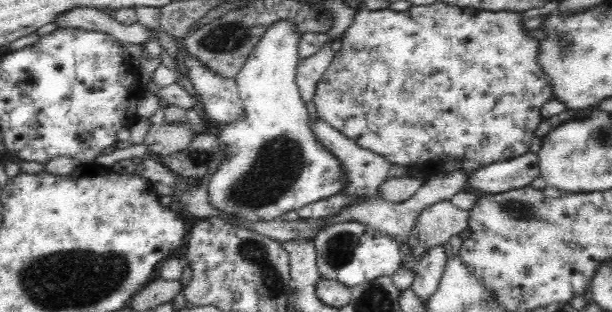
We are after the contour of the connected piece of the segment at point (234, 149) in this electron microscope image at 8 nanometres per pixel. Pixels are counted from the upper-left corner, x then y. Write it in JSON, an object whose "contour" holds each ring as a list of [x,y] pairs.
{"contour":[[[286,19],[275,21],[261,35],[243,68],[234,78],[245,113],[241,119],[229,125],[220,125],[217,129],[220,145],[226,151],[223,163],[209,177],[208,183],[209,204],[217,210],[247,221],[269,221],[289,211],[298,212],[319,199],[339,194],[345,185],[341,178],[339,160],[315,137],[311,129],[307,106],[296,84],[297,67],[301,59],[298,54],[300,35],[294,23]]]}

